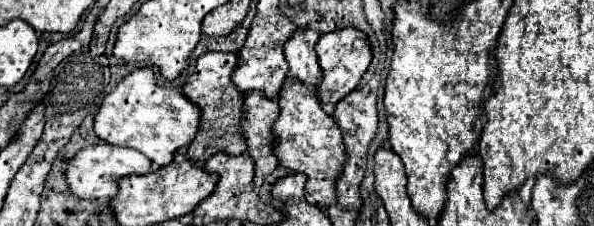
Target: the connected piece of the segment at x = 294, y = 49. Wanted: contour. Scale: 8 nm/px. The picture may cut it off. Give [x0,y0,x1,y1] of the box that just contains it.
[284,29,322,87]

